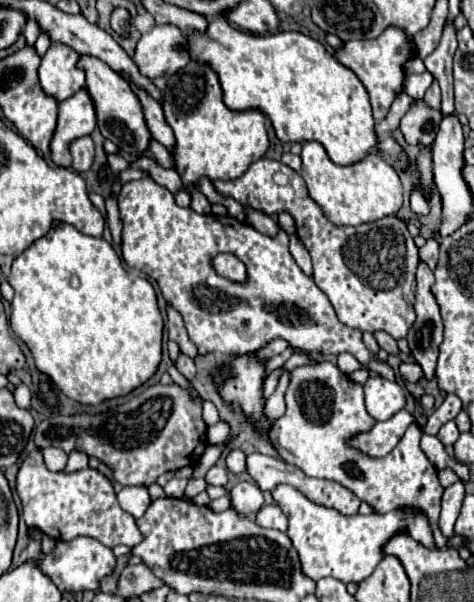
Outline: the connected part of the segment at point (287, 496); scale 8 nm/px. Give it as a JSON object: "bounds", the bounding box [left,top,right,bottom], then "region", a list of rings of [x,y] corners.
{"bounds":[271,485,433,585],"region":[[[277,485],[271,493],[275,503],[289,519],[287,535],[299,553],[303,575],[313,581],[319,581],[321,577],[335,577],[345,585],[351,581],[363,581],[375,571],[377,563],[383,559],[385,541],[389,541],[389,537],[393,537],[397,531],[405,531],[425,547],[433,547],[433,533],[429,529],[427,517],[415,509],[397,509],[385,515],[371,513],[345,517],[335,509],[311,503],[303,493],[289,485]]]}

